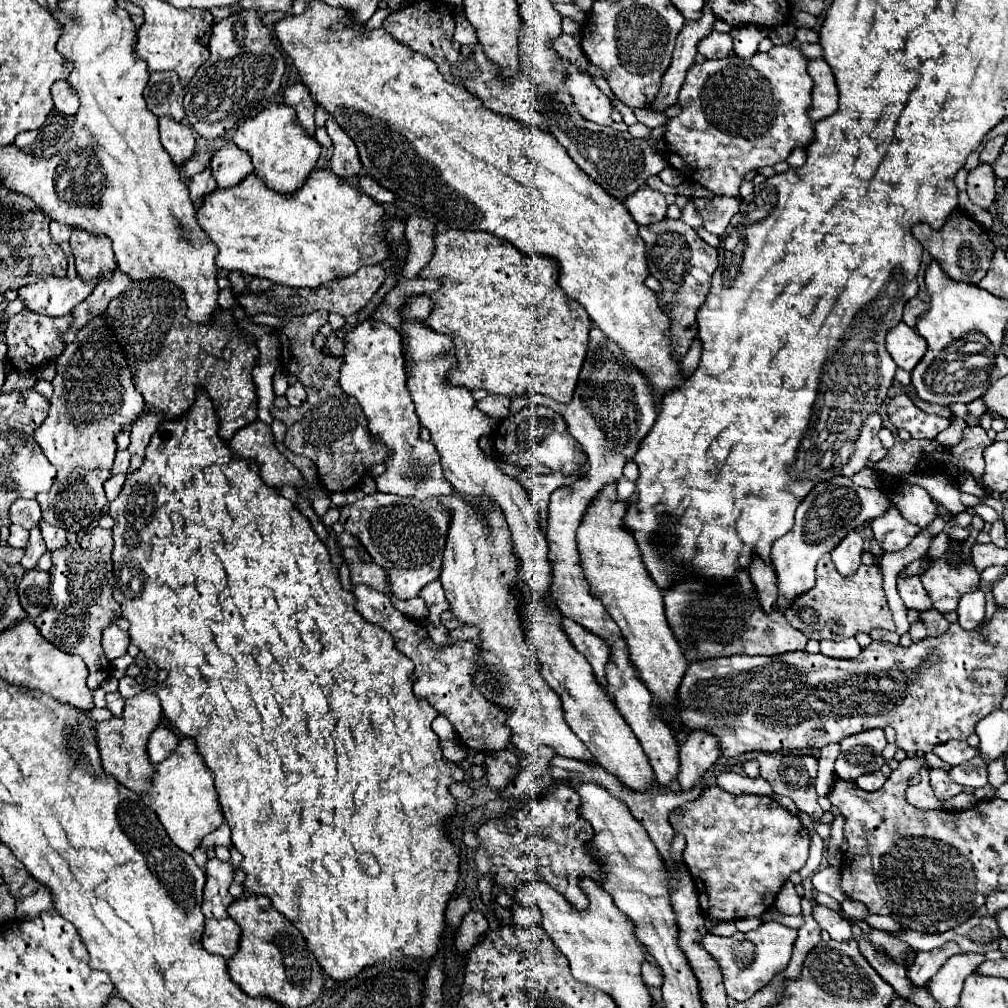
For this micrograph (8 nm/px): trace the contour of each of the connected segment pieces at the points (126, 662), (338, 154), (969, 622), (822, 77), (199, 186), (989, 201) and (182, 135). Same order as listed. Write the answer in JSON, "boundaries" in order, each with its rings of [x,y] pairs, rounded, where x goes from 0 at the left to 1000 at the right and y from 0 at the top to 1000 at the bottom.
{"boundaries":[[[[123,650],[123,652],[117,652],[115,656],[111,656],[111,672],[115,672],[115,674],[123,672],[123,670],[125,670],[125,664],[127,664],[133,656],[135,656],[135,654],[129,652],[129,650]]],[[[331,118],[323,120],[323,130],[331,142],[331,154],[327,158],[329,170],[339,178],[355,174],[359,168],[359,162],[357,162],[355,148],[351,144],[351,140],[337,128],[337,124]]],[[[968,584],[956,590],[950,598],[950,620],[958,626],[968,624],[976,614],[976,586]]],[[[815,57],[802,61],[802,72],[808,78],[804,116],[808,120],[813,120],[813,118],[819,118],[821,114],[829,112],[829,108],[831,108],[831,86],[827,82],[827,74],[825,74],[821,63]]],[[[200,170],[198,174],[192,174],[188,178],[185,178],[185,184],[188,188],[188,195],[192,199],[192,203],[200,203],[202,195],[210,189],[214,189],[214,180],[210,178],[210,170]]],[[[970,164],[962,170],[958,191],[964,201],[982,209],[988,199],[988,174],[984,170],[984,164]]],[[[159,118],[159,138],[175,166],[181,166],[192,152],[190,128],[183,122],[169,122],[169,118]]]]}

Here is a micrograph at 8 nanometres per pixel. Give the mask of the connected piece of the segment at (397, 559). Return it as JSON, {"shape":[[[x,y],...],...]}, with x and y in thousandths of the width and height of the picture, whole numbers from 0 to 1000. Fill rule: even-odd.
{"shape":[[[371,489],[341,503],[337,519],[341,527],[349,529],[361,541],[371,559],[383,566],[389,594],[409,594],[419,582],[437,572],[446,507],[435,495],[417,499],[413,495]]]}

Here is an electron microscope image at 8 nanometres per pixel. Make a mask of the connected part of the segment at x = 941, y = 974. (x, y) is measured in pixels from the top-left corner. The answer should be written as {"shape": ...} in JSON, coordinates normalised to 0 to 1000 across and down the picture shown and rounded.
{"shape":[[[950,945],[950,947],[944,947],[921,975],[921,981],[925,983],[925,989],[935,999],[950,997],[956,971],[960,967],[964,967],[976,953],[978,953],[976,945]]]}

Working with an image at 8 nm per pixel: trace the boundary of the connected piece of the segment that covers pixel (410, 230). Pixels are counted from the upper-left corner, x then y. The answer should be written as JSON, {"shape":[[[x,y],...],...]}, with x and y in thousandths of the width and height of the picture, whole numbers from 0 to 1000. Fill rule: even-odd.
{"shape":[[[407,215],[403,219],[403,237],[407,239],[407,249],[403,255],[403,263],[397,269],[401,277],[411,277],[421,261],[429,255],[429,233],[431,233],[431,223],[419,215]]]}

